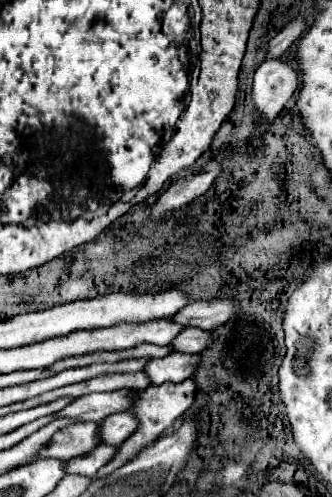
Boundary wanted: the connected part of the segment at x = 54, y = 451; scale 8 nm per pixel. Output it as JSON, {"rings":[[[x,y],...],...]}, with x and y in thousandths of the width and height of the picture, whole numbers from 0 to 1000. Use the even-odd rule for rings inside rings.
{"rings":[[[223,851],[187,867],[175,867],[139,903],[114,920],[157,920],[181,928],[205,928],[217,920],[241,920],[289,903],[301,895],[301,875],[295,875],[301,855],[295,851]]]}

